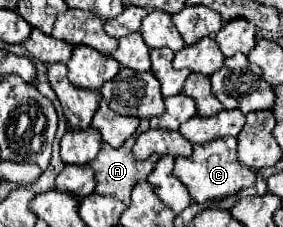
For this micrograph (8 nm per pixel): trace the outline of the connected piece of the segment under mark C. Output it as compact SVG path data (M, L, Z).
M235 137L215 139L205 145L193 145L193 155L175 159L173 175L189 189L191 197L199 205L213 201L213 199L225 199L255 183L255 169L243 167L237 159L237 139Z

